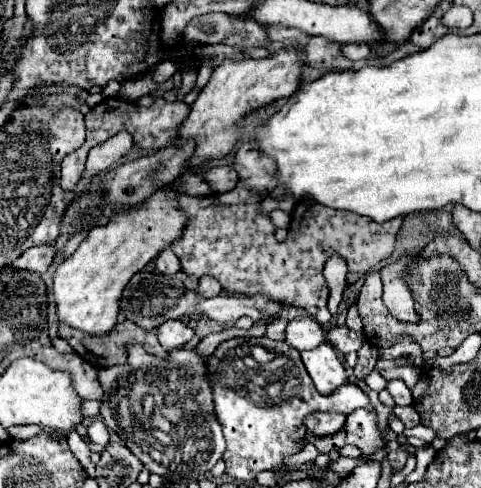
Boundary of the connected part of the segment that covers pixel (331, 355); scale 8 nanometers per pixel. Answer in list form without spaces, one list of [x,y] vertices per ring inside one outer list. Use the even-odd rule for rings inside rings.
[[[321,343],[321,347],[311,351],[301,351],[301,359],[321,395],[331,395],[349,381],[337,351],[329,343]]]

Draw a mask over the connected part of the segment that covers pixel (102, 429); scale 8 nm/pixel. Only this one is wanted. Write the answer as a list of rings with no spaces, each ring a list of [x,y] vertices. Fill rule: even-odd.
[[[95,420],[87,428],[88,435],[93,443],[107,445],[109,442],[109,431],[103,421]]]

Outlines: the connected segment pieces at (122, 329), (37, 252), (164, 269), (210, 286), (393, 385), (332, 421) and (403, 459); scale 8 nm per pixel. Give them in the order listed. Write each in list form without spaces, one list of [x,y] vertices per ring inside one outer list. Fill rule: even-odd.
[[[123,321],[123,323],[115,325],[111,333],[101,335],[101,337],[81,333],[81,331],[61,323],[59,335],[63,339],[67,339],[69,345],[73,347],[73,351],[79,353],[93,367],[109,367],[115,363],[123,363],[125,361],[125,345],[123,343],[129,339],[135,339],[137,343],[141,343],[151,355],[157,355],[157,357],[167,355],[167,351],[159,345],[155,333],[137,327],[133,321]]]
[[[57,243],[31,247],[29,251],[25,251],[25,255],[21,255],[21,259],[17,259],[17,263],[11,263],[11,267],[27,269],[27,271],[35,271],[35,273],[43,275],[49,269],[49,265],[53,263],[57,251],[59,251]]]
[[[165,249],[159,257],[157,257],[157,269],[165,275],[175,275],[179,271],[179,259],[173,253],[173,249]]]
[[[203,275],[203,277],[199,279],[195,291],[201,293],[203,297],[217,297],[217,295],[221,293],[221,285],[219,285],[219,281],[217,281],[215,277],[211,277],[211,275]]]
[[[389,381],[387,383],[387,391],[393,395],[395,403],[405,407],[405,405],[413,405],[413,397],[411,397],[411,391],[407,389],[407,385],[403,381]]]
[[[313,413],[303,419],[303,425],[315,435],[331,435],[339,431],[345,423],[345,415],[341,413]]]
[[[399,449],[399,451],[389,451],[387,459],[389,459],[391,467],[393,467],[395,471],[399,471],[399,469],[403,469],[403,467],[405,467],[405,463],[407,463],[407,451],[405,451],[405,449]]]

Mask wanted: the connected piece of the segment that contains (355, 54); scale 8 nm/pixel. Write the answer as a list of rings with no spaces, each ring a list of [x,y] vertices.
[[[347,43],[347,45],[343,45],[343,53],[351,61],[359,61],[359,59],[367,59],[371,49],[367,43]]]

